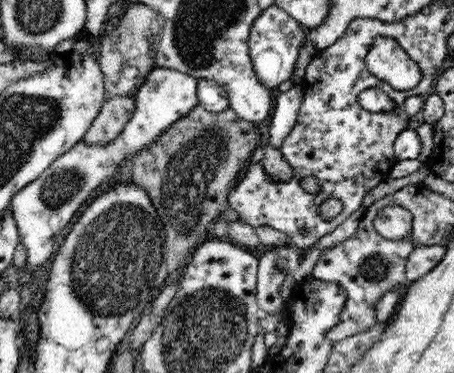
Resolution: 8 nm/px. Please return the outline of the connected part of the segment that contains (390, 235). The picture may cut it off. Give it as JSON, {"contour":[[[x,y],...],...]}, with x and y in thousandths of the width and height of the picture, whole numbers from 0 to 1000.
{"contour":[[[857,550],[828,574],[824,611],[841,638],[859,646],[907,641],[910,582],[901,555]]]}

